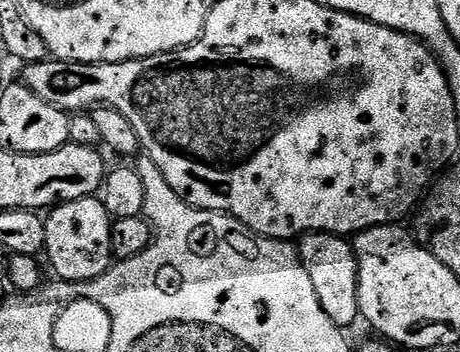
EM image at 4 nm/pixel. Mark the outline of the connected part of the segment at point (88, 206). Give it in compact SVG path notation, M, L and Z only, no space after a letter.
M97 195L85 196L67 204L49 209L46 221L44 256L50 259L50 268L57 279L72 284L100 278L115 263L112 254L112 217L106 213Z

